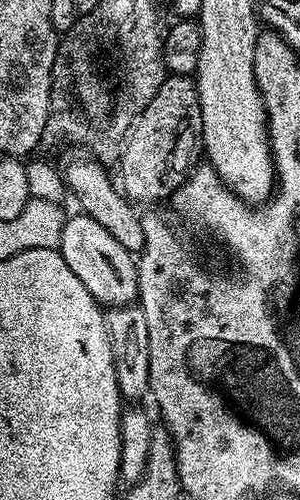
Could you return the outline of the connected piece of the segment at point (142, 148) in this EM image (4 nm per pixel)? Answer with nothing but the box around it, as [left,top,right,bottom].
[116,74,202,204]

